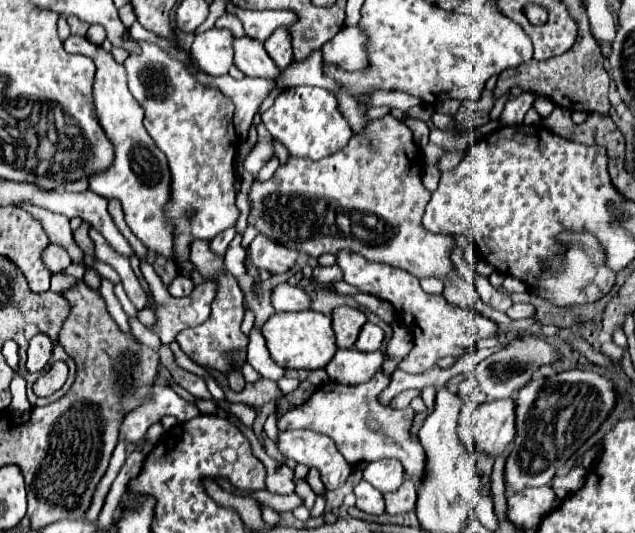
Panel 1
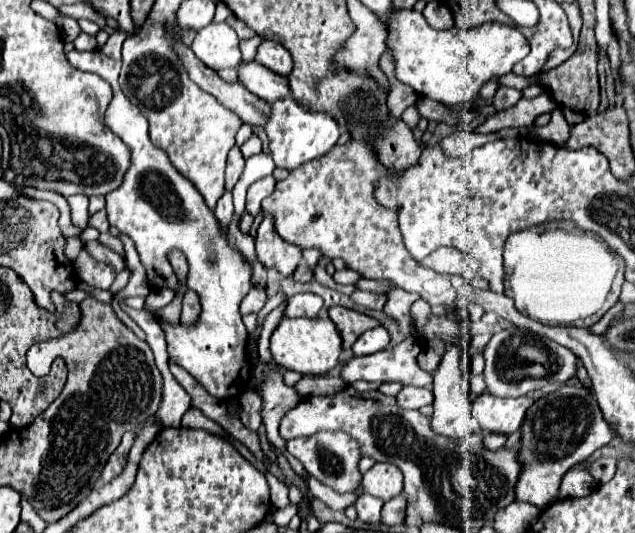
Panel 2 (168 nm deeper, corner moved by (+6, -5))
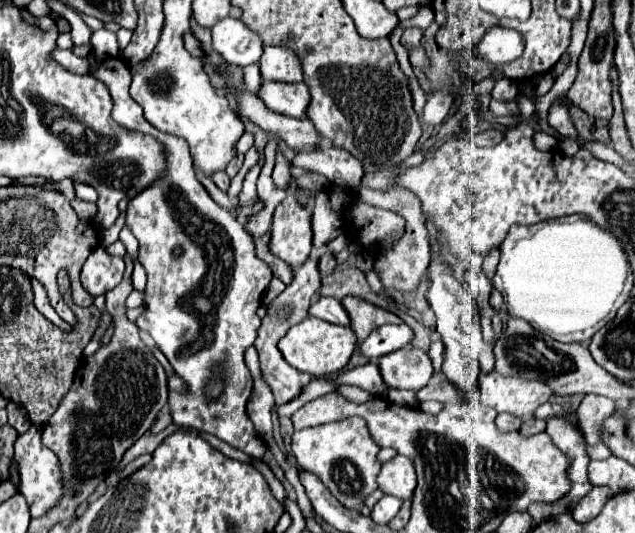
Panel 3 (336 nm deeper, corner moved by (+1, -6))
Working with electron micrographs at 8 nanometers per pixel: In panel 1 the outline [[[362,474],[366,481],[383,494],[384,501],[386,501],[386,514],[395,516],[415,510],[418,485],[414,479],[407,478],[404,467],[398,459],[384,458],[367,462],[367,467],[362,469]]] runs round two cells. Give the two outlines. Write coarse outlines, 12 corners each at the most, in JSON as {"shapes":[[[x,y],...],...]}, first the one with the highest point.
{"shapes":[[[396,458],[367,462],[363,478],[382,494],[407,478]],[[404,478],[397,491],[383,494],[386,514],[415,510],[417,486]]]}

